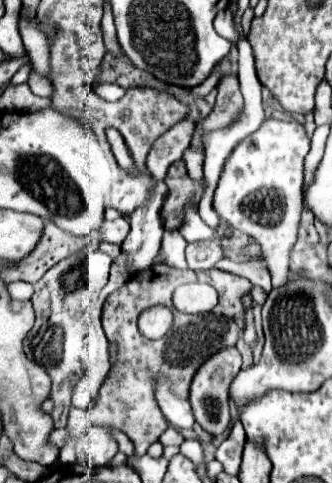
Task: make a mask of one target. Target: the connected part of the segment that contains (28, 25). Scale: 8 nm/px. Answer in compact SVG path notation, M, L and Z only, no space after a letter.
M20 20L20 34L26 46L26 52L32 58L32 66L36 74L48 78L50 74L50 48L48 38L36 28L36 24L30 20Z

